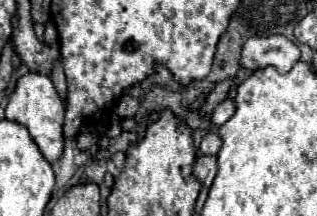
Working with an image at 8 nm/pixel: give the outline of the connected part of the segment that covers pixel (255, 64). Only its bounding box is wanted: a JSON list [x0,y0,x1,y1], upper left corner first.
[241,35,301,73]

